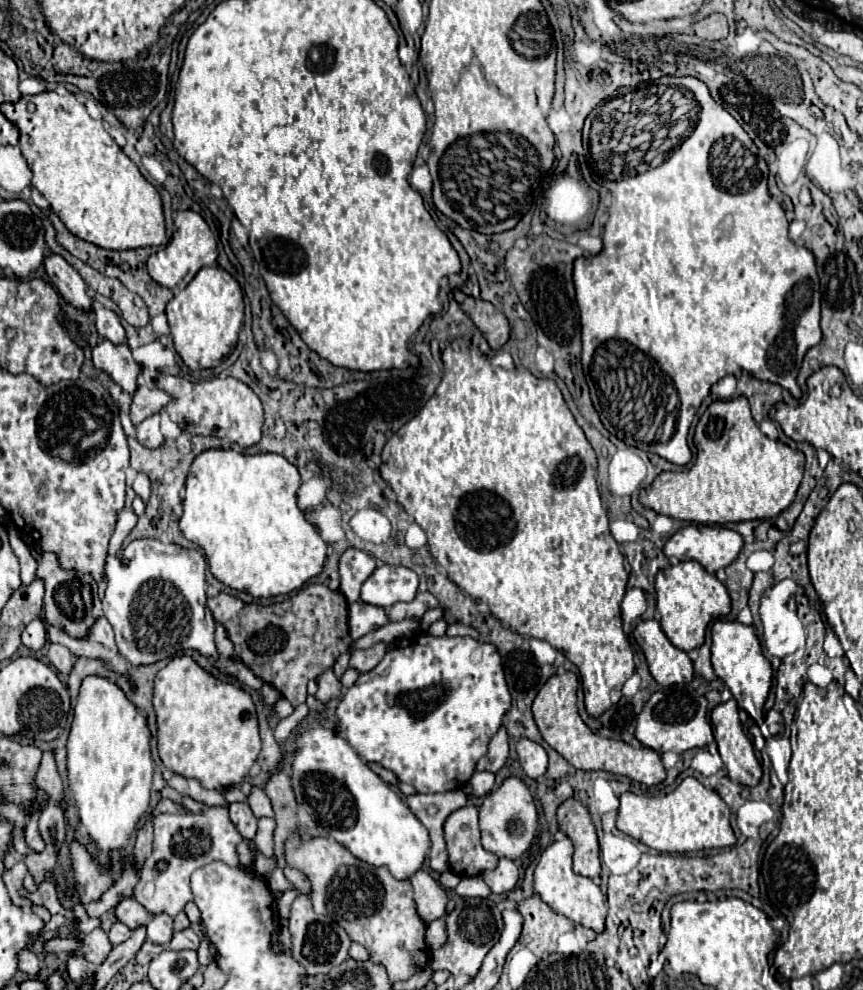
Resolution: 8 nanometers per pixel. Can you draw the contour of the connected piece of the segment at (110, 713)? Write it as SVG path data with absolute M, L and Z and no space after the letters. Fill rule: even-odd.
M86 676L80 686L68 736L68 788L74 794L80 824L100 850L120 850L140 816L148 810L152 786L150 728L124 690L104 676Z

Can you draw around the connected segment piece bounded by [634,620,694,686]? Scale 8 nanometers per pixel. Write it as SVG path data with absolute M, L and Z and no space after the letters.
M658 620L640 622L634 630L634 638L646 656L650 674L660 686L674 686L692 680L694 668L688 654L672 646Z

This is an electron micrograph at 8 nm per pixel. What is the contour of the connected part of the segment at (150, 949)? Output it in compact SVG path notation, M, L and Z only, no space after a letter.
M146 940L146 942L142 944L142 948L138 950L138 954L136 954L136 962L142 964L142 966L146 966L146 964L150 964L152 958L158 956L162 950L164 950L162 944L154 944L152 940Z

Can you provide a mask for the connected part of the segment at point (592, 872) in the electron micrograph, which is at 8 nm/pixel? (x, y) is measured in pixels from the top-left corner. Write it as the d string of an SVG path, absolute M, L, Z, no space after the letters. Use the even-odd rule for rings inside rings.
M568 798L558 806L558 826L574 842L574 872L594 878L600 874L600 848L592 818L578 800Z

